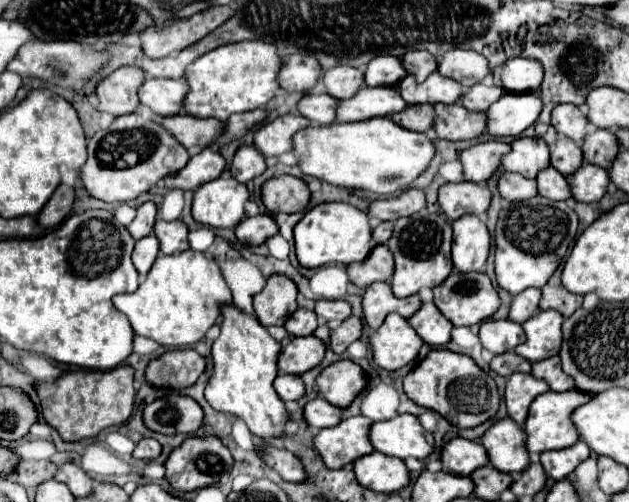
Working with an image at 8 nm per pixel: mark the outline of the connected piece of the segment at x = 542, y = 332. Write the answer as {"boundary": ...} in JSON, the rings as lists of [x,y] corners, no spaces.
{"boundary":[[[538,311],[522,327],[526,331],[526,343],[516,347],[516,353],[524,359],[542,361],[560,353],[564,317],[558,311]]]}

